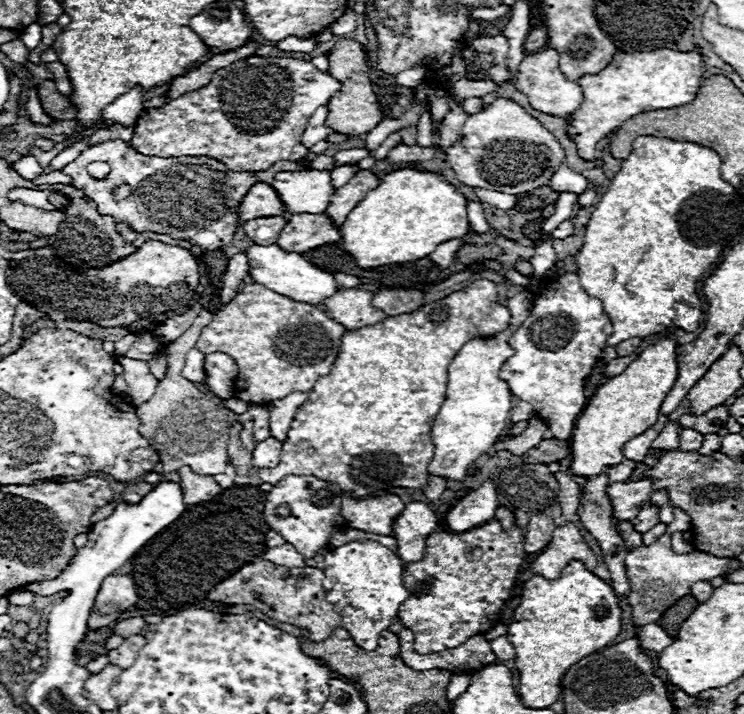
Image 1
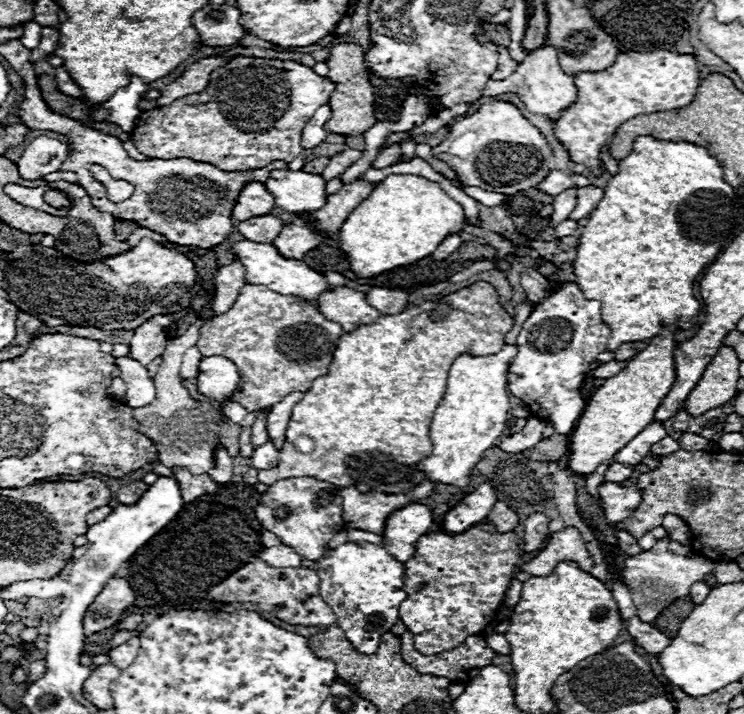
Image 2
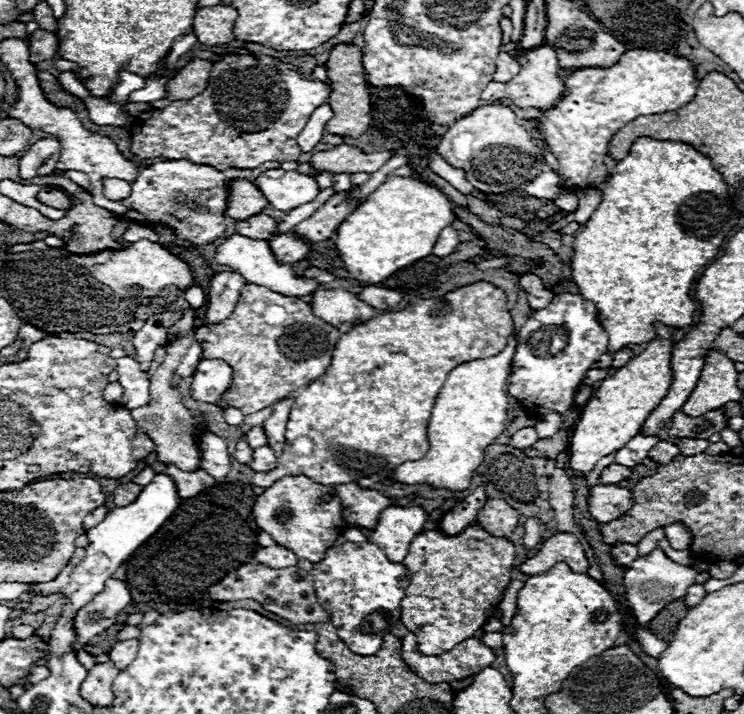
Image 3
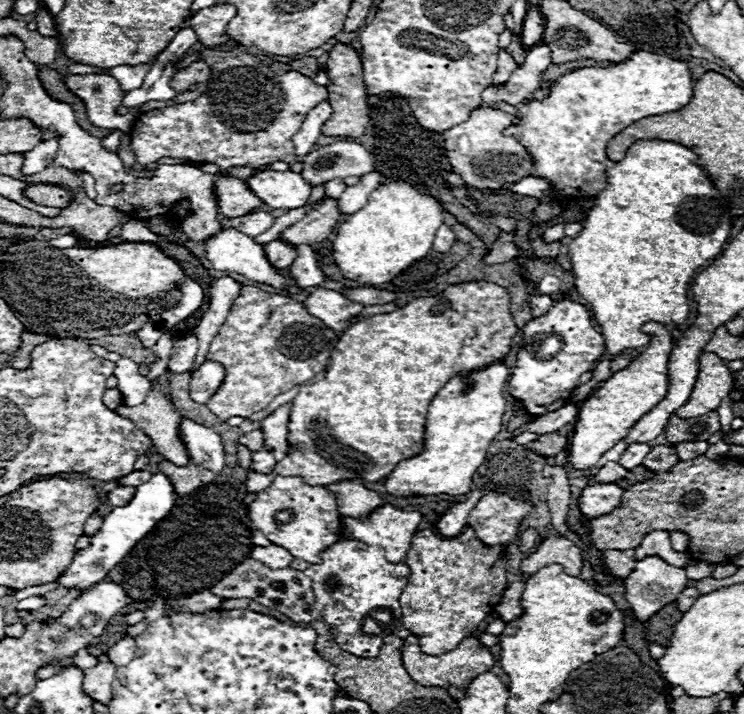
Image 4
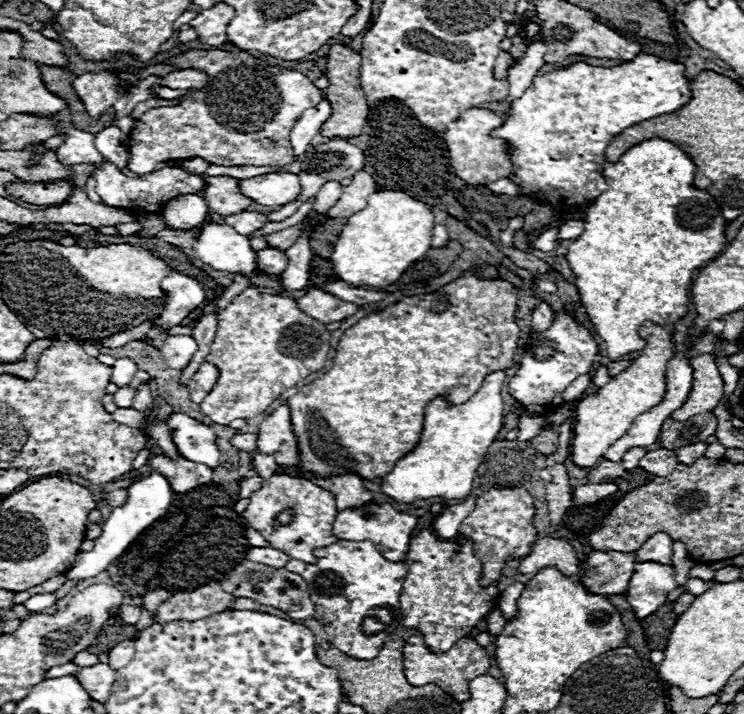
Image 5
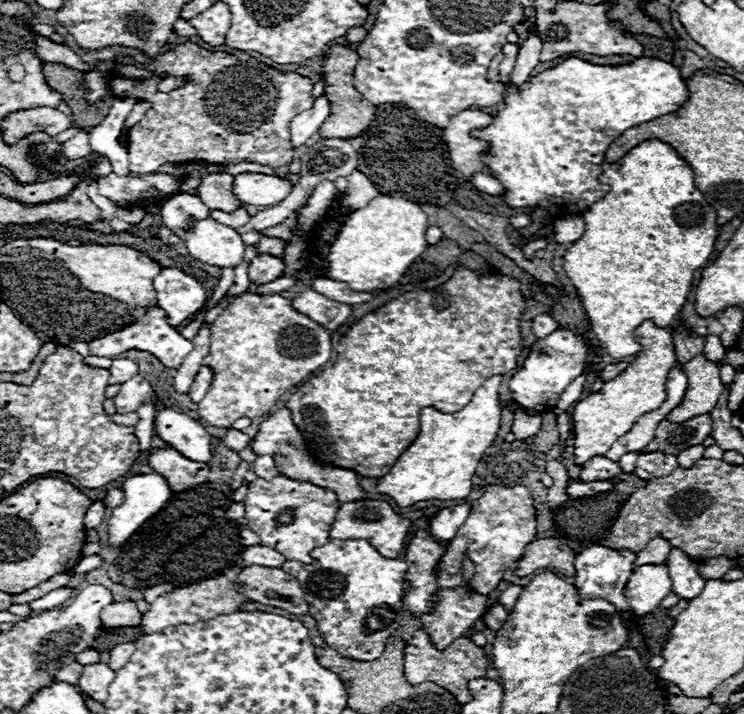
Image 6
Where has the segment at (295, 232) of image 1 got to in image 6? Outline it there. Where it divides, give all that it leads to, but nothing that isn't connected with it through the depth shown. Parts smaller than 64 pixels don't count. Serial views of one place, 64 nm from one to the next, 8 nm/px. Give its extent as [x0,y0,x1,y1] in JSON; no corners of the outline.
[248,256,286,284]

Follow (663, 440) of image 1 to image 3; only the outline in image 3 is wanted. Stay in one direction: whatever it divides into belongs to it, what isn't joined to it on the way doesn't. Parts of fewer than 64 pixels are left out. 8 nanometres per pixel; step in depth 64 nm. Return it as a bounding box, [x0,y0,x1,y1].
[648,442,678,466]

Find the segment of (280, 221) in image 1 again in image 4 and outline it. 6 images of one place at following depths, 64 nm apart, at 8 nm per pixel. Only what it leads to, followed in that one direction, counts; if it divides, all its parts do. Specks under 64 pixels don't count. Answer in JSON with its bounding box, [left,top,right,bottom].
[230,212,274,238]

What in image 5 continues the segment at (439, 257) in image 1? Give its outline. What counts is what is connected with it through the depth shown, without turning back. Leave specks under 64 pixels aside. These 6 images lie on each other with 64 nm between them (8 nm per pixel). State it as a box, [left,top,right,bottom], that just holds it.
[432,224,450,248]

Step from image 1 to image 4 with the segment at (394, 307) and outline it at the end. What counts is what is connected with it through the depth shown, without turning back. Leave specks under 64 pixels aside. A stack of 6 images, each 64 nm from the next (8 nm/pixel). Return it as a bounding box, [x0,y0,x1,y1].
[340,288,396,306]

